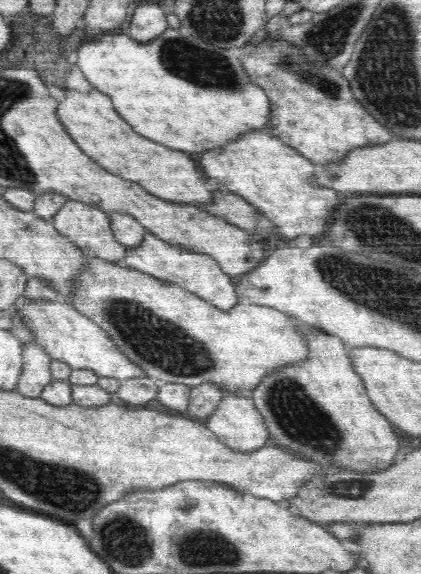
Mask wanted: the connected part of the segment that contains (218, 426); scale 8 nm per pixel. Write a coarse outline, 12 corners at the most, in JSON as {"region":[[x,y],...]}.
{"region":[[224,394],[204,422],[239,453],[268,443],[248,396]]}

